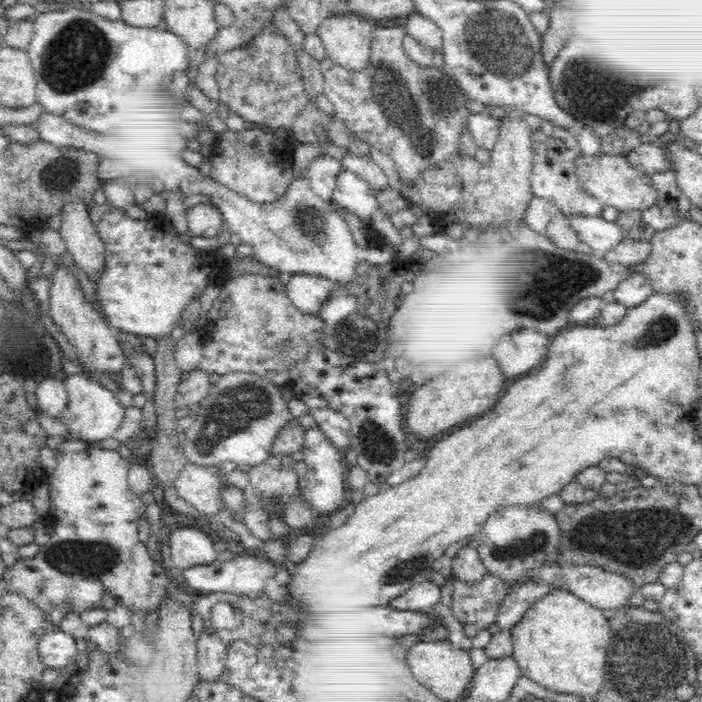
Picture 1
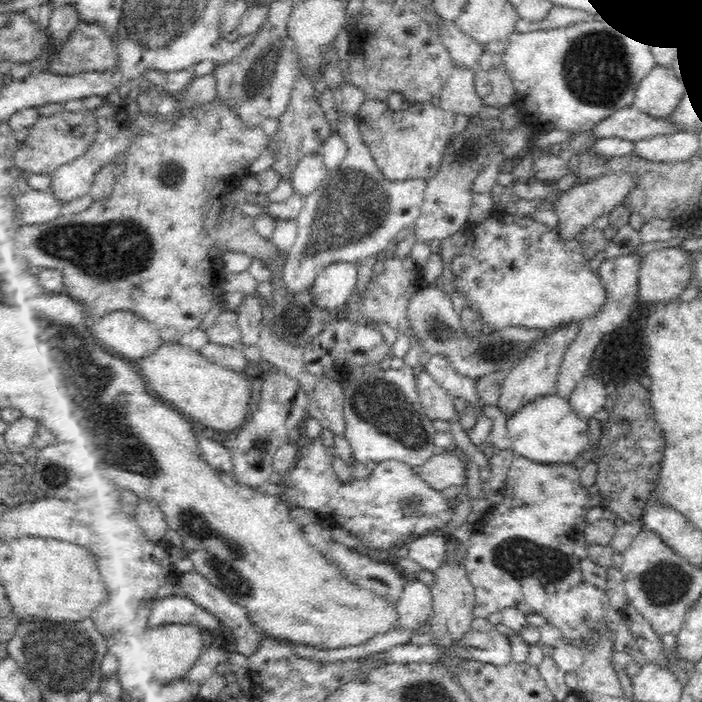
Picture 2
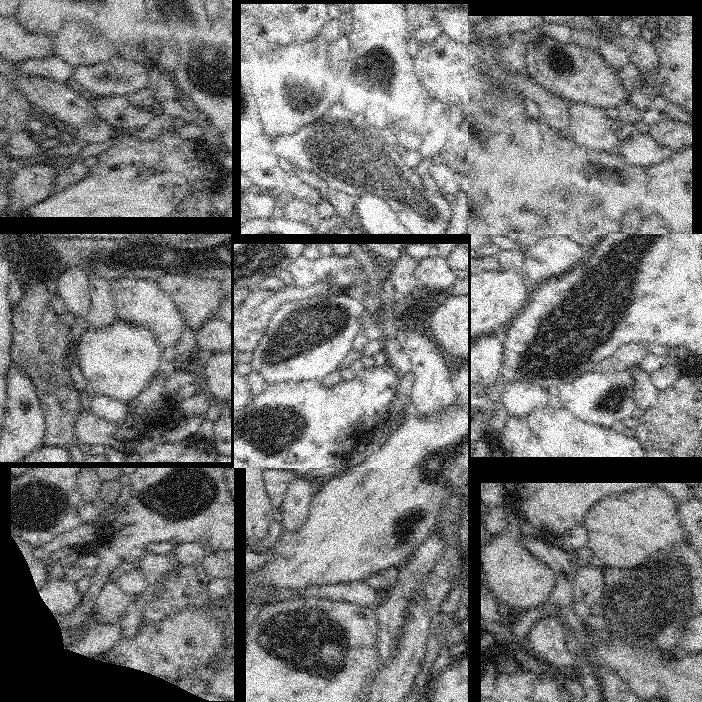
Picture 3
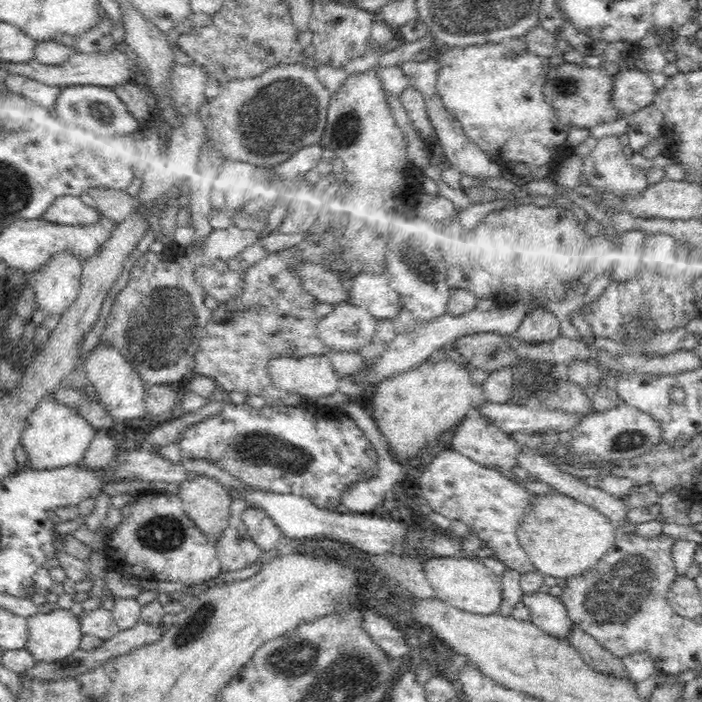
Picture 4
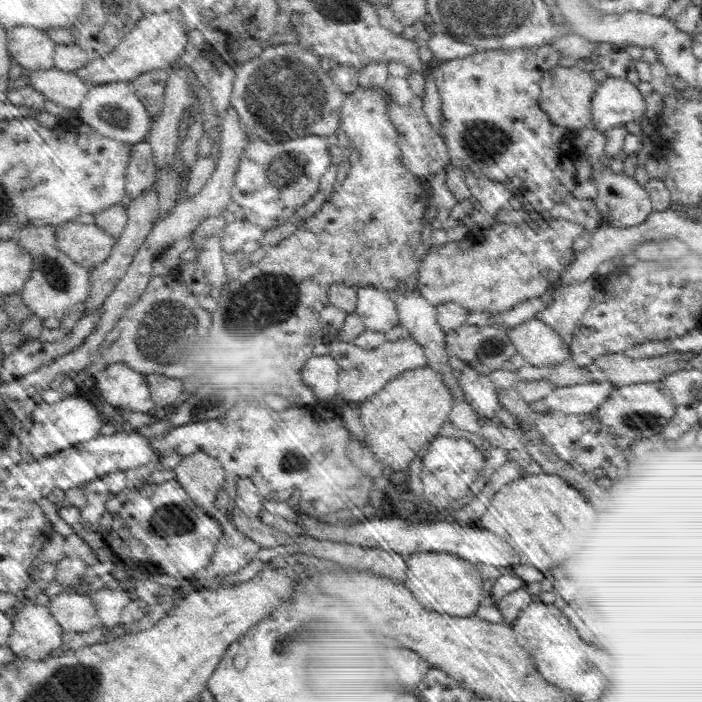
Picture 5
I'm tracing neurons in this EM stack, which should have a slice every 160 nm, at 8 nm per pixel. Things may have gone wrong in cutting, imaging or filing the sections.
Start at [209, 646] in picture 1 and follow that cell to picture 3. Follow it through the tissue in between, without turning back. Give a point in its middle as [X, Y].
[296, 504]

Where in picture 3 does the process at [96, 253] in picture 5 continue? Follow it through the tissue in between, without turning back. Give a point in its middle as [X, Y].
[33, 184]

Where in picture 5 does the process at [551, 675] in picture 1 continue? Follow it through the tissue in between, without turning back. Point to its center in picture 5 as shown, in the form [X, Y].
[547, 521]

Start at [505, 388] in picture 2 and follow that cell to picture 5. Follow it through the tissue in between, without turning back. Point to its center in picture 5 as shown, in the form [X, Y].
[119, 387]

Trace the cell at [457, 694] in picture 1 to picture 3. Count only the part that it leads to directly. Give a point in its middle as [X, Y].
[515, 575]

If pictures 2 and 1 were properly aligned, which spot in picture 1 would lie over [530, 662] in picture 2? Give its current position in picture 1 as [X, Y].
[91, 662]

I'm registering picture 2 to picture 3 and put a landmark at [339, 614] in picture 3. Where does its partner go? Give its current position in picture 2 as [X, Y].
[366, 681]

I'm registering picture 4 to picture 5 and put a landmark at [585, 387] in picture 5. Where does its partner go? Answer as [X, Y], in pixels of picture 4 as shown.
[590, 396]

